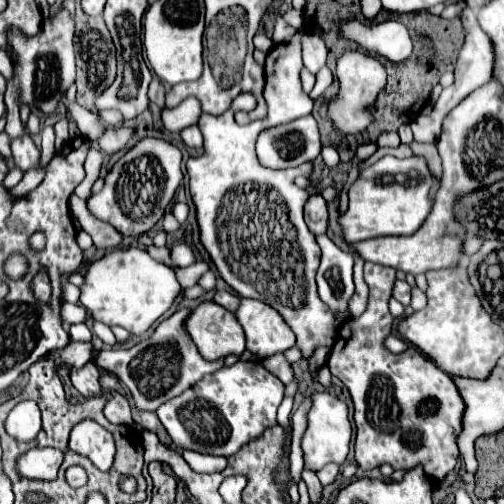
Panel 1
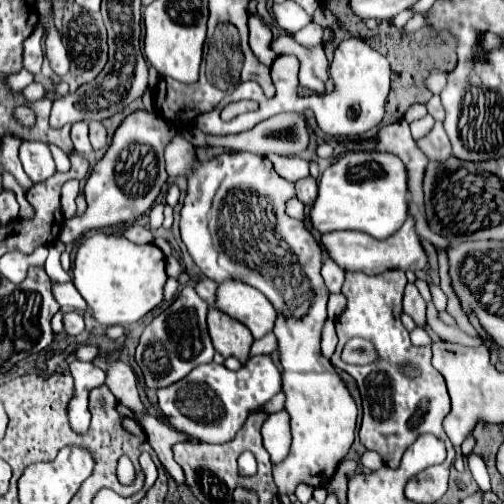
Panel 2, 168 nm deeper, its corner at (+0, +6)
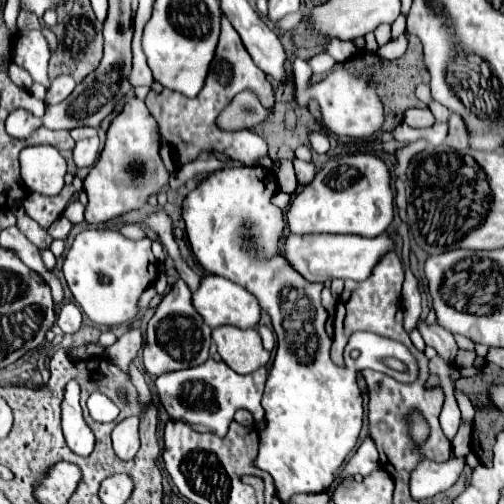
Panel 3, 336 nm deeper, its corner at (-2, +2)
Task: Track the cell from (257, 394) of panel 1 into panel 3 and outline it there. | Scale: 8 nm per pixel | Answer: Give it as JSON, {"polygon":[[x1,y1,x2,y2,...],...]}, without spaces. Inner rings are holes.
{"polygon":[[207,359,203,365,177,371,177,373,163,373,155,379,157,395,161,405,167,409,169,417,189,423,199,433,215,433,223,437,227,433,229,423,237,409,246,409,254,417,254,423,264,420,265,411,261,406,261,395,267,381,267,369,261,367,249,375,239,375,223,361]]}

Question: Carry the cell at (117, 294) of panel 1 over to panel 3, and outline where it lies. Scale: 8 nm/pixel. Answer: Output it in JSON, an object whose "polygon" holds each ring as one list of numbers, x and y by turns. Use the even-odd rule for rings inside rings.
{"polygon":[[85,229,65,253,63,275,77,305,95,325,113,327,131,323,139,313,139,295,157,279,157,261,151,253,151,239,133,241,113,229]]}

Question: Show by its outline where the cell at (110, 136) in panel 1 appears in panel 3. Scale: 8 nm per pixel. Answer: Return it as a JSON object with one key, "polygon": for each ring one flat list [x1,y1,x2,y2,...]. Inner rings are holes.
{"polygon":[[99,137,83,139,73,149,73,161,79,169,91,167,97,161,97,157,99,157]]}

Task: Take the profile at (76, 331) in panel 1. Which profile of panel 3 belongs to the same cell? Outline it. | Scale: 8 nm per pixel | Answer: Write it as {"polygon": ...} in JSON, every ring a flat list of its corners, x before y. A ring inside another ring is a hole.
{"polygon":[[73,302,63,305,59,317,57,317,57,325,61,327,63,333,75,333,81,327,81,309]]}

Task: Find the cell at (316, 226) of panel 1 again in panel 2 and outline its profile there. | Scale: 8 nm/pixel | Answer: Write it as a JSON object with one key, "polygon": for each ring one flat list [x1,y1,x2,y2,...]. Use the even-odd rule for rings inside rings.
{"polygon":[[307,177,307,179,299,179,295,183,295,189,297,189,297,199,305,205,305,207,311,207,311,201,315,201,315,193,319,191,317,189,317,181,313,177]]}

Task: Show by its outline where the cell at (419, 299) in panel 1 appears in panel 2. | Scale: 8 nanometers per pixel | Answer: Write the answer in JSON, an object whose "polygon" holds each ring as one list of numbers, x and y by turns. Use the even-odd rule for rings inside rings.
{"polygon":[[432,302,427,303,426,315,428,324,442,340,465,346,484,345,483,340,479,337,464,335,463,332,456,330,456,327,450,329,439,319,438,312]]}

